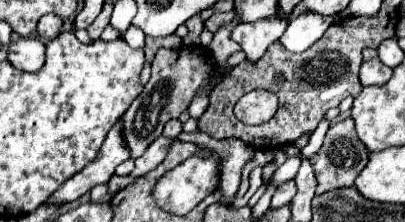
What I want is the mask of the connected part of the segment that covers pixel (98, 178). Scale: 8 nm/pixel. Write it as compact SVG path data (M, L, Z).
M116 122L116 126L108 132L96 158L88 166L84 166L84 170L80 170L74 178L66 180L44 204L58 206L64 202L74 202L86 192L90 192L94 186L108 184L116 166L124 160L128 160L128 150L124 148L124 142L120 140L120 122Z

